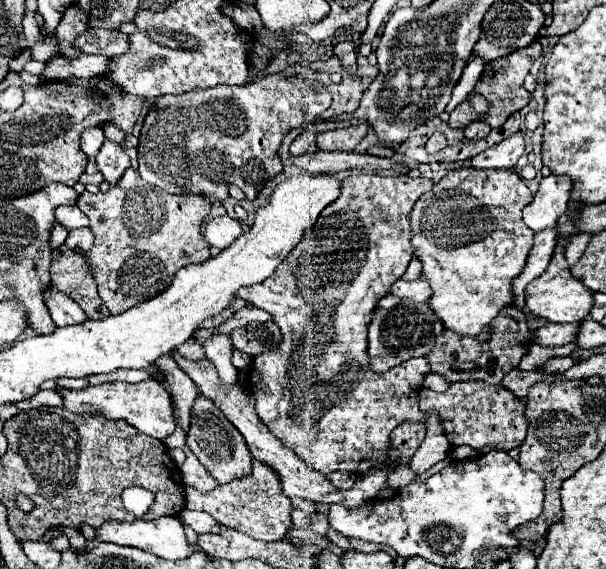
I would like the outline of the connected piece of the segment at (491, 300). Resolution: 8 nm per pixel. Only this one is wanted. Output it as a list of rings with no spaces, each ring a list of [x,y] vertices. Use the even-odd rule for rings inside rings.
[[[466,159],[460,169],[450,171],[426,195],[422,195],[412,209],[412,251],[422,263],[422,277],[430,283],[432,297],[428,307],[442,321],[446,331],[476,337],[502,307],[512,303],[510,283],[522,271],[532,249],[534,233],[522,221],[522,209],[532,201],[532,193],[524,179],[514,169],[474,169],[472,159]]]

